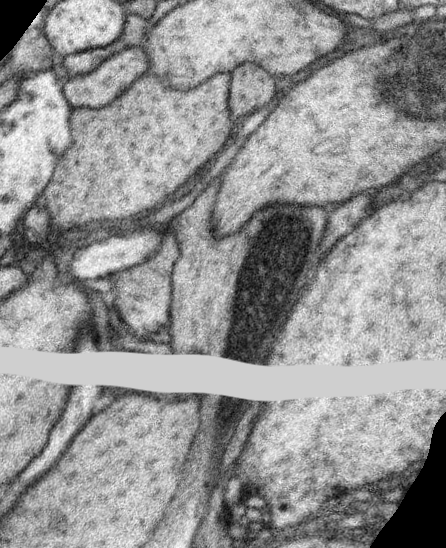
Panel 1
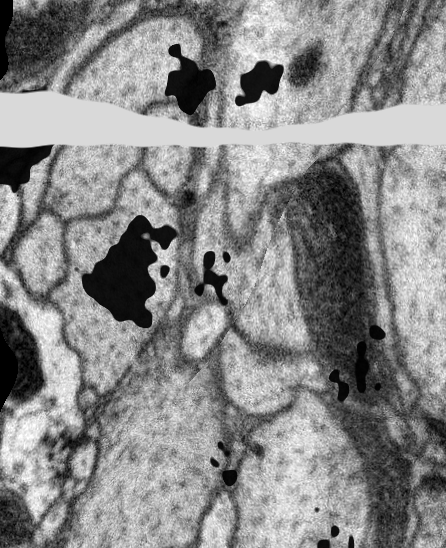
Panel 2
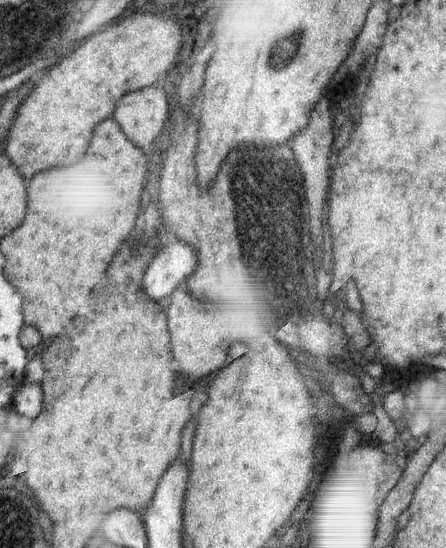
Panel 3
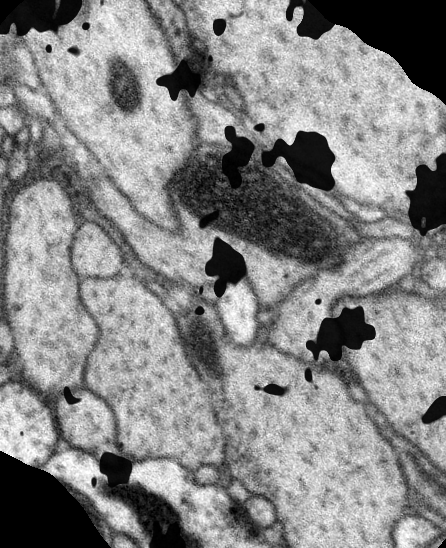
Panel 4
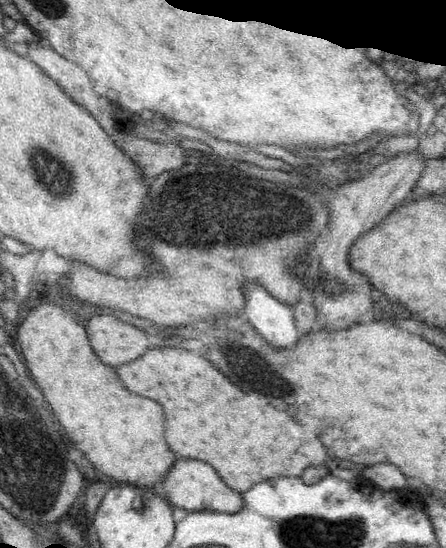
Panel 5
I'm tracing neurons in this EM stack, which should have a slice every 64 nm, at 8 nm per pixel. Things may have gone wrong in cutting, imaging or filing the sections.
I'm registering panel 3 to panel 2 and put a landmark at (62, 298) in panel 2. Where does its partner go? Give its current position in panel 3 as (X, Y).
(14, 239)

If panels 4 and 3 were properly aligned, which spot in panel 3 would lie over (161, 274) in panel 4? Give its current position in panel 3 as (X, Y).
(160, 182)

